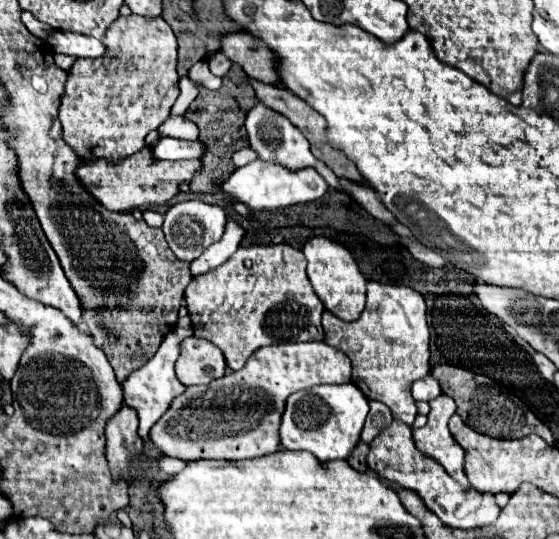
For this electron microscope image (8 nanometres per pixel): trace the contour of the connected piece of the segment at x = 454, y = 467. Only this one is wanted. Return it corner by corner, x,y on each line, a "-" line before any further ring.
440,395
430,401
430,407
428,423
422,429
412,431
416,447
422,451
422,455
438,461
446,473
462,487
470,487
464,473
464,449
456,443
448,429
448,419
456,411
454,399

